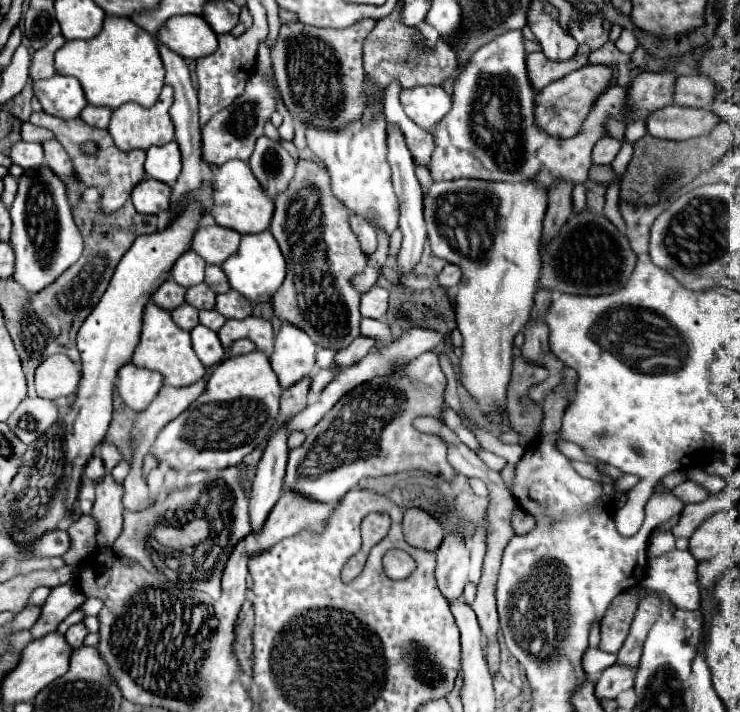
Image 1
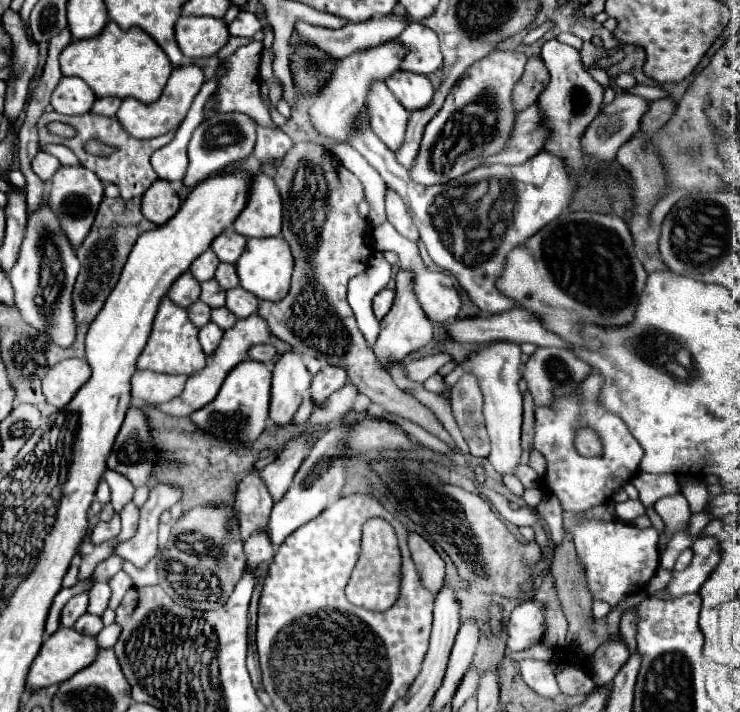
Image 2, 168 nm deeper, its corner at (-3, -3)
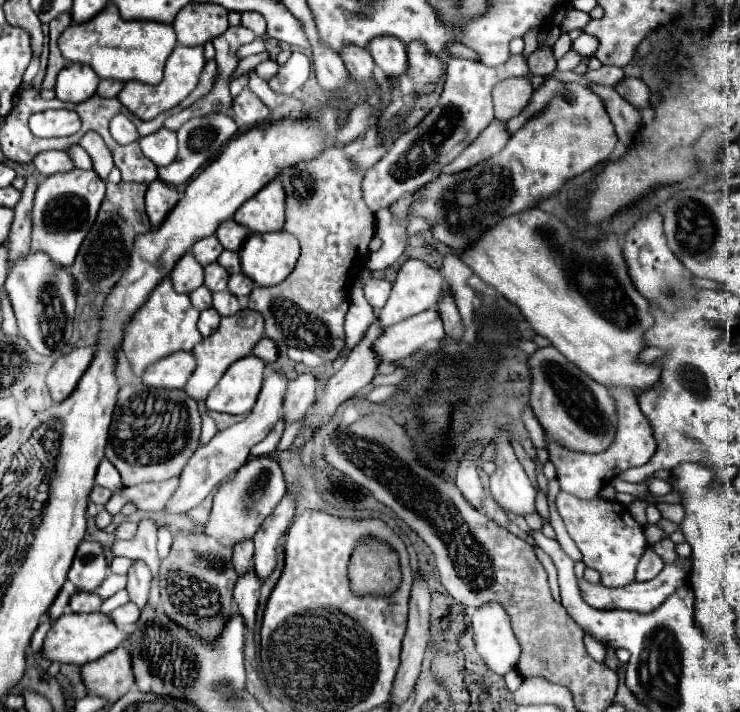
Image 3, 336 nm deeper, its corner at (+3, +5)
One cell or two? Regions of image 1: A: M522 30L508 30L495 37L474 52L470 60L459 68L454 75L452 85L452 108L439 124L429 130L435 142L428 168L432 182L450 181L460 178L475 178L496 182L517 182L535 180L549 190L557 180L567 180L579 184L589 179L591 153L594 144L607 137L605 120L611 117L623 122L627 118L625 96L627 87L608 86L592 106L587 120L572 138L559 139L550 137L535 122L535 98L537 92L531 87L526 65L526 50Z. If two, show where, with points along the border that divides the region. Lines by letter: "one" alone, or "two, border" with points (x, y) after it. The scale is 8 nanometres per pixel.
A: one

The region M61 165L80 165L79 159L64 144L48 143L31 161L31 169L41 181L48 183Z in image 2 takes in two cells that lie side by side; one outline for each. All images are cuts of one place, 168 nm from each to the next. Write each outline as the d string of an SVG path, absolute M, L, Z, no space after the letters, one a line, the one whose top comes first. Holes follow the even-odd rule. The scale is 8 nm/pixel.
M48 143L40 147L40 151L47 152L59 159L61 165L80 165L79 159L75 154L64 144Z
M37 152L37 155L31 161L33 173L45 183L50 181L59 167L61 167L59 159L55 159L55 156L47 154L47 152Z

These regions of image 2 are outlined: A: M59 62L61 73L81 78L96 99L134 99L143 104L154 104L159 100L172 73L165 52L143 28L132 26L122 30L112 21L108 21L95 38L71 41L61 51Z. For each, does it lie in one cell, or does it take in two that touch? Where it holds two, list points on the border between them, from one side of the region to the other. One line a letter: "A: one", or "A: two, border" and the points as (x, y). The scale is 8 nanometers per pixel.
A: one

